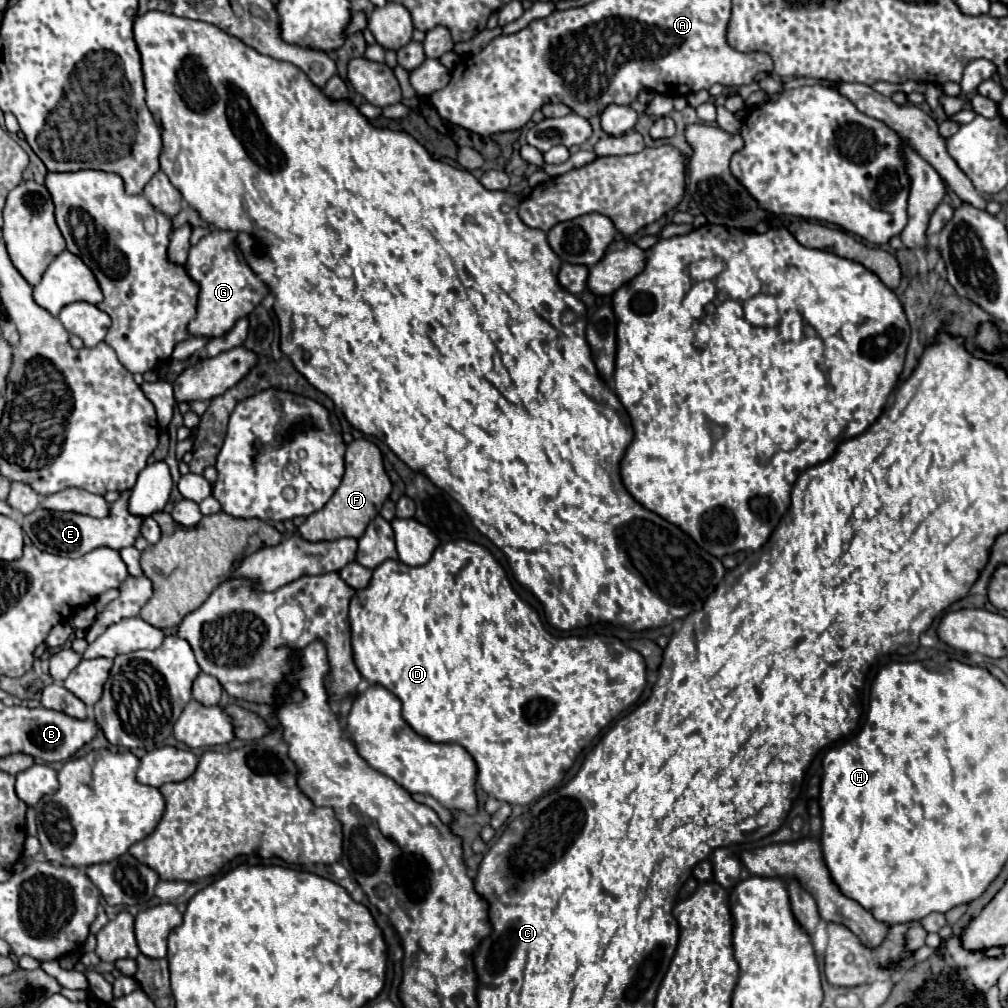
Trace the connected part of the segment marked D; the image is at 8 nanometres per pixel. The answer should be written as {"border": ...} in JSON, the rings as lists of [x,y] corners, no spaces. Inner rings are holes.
{"border":[[[452,540],[446,544],[440,544],[430,562],[410,568],[402,564],[400,560],[386,560],[378,568],[374,568],[372,580],[366,588],[356,590],[354,598],[350,600],[350,628],[352,628],[352,650],[354,650],[354,662],[364,674],[364,678],[374,686],[380,684],[386,690],[390,690],[394,696],[402,702],[404,720],[424,738],[432,742],[456,742],[464,746],[472,758],[478,764],[478,784],[480,788],[494,796],[500,802],[508,804],[530,804],[550,788],[562,782],[566,770],[574,764],[576,756],[592,744],[592,740],[606,728],[612,720],[616,720],[624,710],[628,710],[642,694],[646,686],[646,664],[644,658],[624,646],[622,640],[614,636],[552,636],[546,626],[542,624],[538,612],[526,604],[512,588],[504,568],[494,560],[494,556],[480,544],[468,542],[468,540]],[[442,600],[454,600],[456,610],[452,618],[444,618]]]}

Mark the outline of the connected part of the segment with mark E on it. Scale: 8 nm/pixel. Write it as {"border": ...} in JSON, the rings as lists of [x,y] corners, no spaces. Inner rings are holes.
{"border":[[[130,490],[120,492],[118,500],[110,504],[110,512],[104,518],[92,518],[92,516],[76,514],[76,512],[52,512],[52,510],[38,508],[22,518],[22,528],[30,536],[34,546],[46,552],[68,556],[68,558],[80,558],[100,546],[122,550],[136,542],[136,538],[140,536],[140,526],[144,522],[144,516],[130,514],[128,498],[130,498]]]}

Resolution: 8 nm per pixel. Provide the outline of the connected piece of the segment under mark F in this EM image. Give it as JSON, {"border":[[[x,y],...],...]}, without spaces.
{"border":[[[366,438],[354,440],[346,448],[346,474],[342,478],[342,484],[336,488],[334,496],[326,502],[326,506],[322,510],[310,514],[298,530],[310,542],[338,540],[338,538],[346,538],[346,536],[360,538],[364,534],[366,526],[370,524],[370,520],[374,520],[378,516],[390,490],[392,490],[392,484],[384,470],[382,454],[380,454],[378,446]]]}

